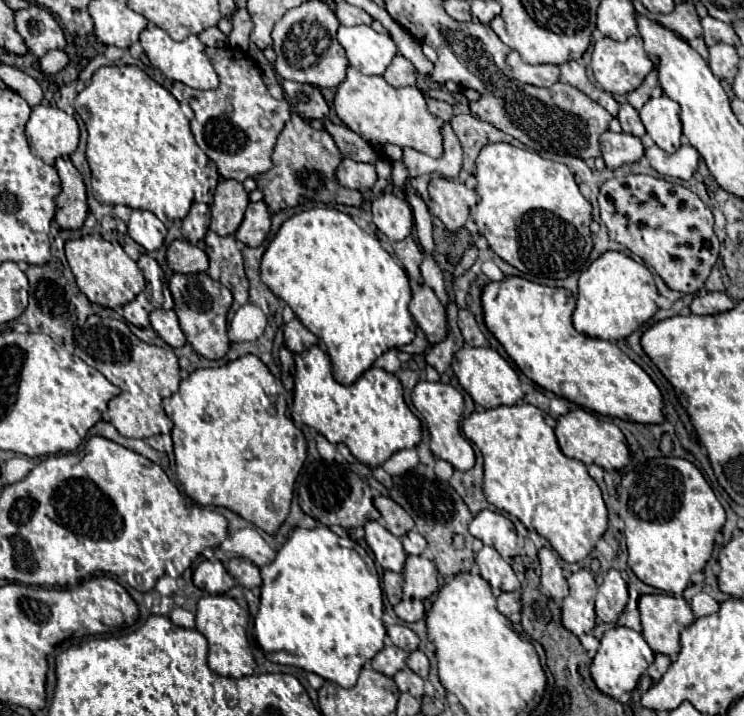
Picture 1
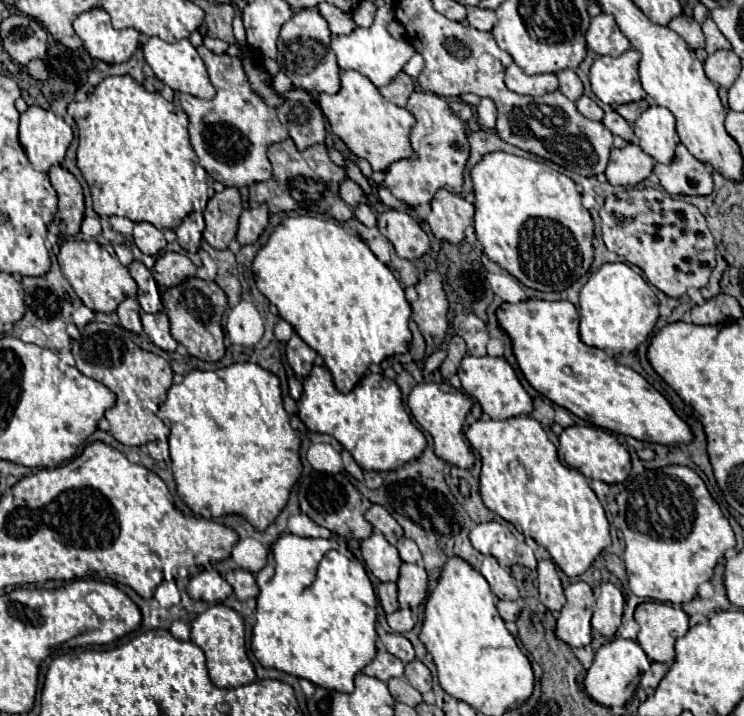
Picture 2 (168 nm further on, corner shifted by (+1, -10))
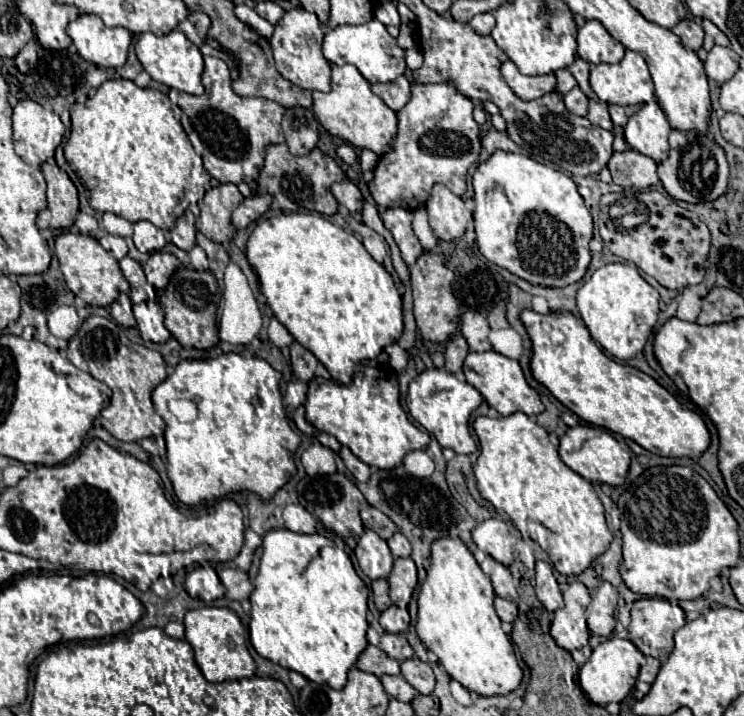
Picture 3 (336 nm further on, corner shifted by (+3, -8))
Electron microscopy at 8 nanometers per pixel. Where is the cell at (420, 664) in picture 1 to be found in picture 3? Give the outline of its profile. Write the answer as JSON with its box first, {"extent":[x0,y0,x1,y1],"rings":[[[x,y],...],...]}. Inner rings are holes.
{"extent":[400,656,434,694],"rings":[[[412,656],[410,660],[404,660],[400,664],[400,668],[402,668],[402,676],[406,678],[406,682],[410,682],[420,694],[432,694],[432,690],[434,690],[434,672],[426,662]]]}

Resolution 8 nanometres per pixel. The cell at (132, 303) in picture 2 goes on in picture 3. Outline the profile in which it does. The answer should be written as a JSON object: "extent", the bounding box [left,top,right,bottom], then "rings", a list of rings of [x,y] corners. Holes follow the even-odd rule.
{"extent":[110,294,136,328],"rings":[[[120,294],[112,306],[110,306],[110,314],[112,318],[126,326],[126,328],[134,328],[136,326],[136,320],[134,320],[134,314],[132,314],[132,302],[130,302],[130,296],[128,294]]]}

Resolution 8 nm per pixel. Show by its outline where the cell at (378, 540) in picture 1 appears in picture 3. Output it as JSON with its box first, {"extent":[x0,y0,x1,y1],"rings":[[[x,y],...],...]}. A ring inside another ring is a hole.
{"extent":[354,530,394,578],"rings":[[[364,530],[364,534],[360,536],[354,554],[358,558],[358,566],[360,570],[370,578],[388,578],[390,570],[392,570],[392,562],[394,556],[386,544],[386,540],[382,540],[376,532],[372,530]]]}

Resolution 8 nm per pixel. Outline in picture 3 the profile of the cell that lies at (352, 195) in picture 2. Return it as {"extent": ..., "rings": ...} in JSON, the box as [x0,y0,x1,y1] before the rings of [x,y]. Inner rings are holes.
{"extent":[330,180,364,212],"rings":[[[344,180],[344,182],[336,182],[330,190],[332,190],[334,198],[342,206],[346,206],[350,212],[362,212],[364,200],[362,200],[362,194],[360,194],[356,184],[352,184],[350,180]]]}

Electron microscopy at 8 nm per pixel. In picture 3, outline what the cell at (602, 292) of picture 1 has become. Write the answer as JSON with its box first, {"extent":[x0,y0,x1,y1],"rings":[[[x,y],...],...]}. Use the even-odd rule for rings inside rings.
{"extent":[576,264,660,360],"rings":[[[606,264],[598,268],[576,294],[578,312],[592,338],[614,358],[630,360],[644,350],[656,322],[660,294],[630,264]]]}

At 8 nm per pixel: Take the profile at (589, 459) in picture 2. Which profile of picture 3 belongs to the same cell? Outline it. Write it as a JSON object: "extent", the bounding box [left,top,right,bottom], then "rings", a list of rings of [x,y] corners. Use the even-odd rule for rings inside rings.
{"extent":[558,426,632,486],"rings":[[[598,426],[568,428],[566,434],[560,438],[558,452],[564,464],[572,468],[576,474],[586,478],[588,482],[602,482],[608,486],[624,484],[628,476],[628,466],[630,466],[630,454],[632,454],[624,440],[618,440],[614,434]]]}

